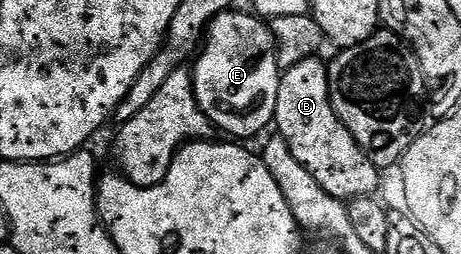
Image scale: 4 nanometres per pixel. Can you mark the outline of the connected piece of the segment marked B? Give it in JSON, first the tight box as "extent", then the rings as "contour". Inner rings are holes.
{"extent":[274,56,381,203],"contour":[[[313,56],[297,63],[297,67],[282,70],[277,91],[274,128],[279,128],[276,129],[278,136],[283,137],[285,143],[289,145],[293,157],[309,171],[310,175],[313,175],[313,179],[329,195],[335,196],[344,203],[355,197],[372,196],[379,185],[381,170],[371,162],[369,155],[357,143],[357,139],[353,139],[353,135],[349,135],[349,127],[345,127],[345,123],[341,123],[341,119],[337,119],[337,111],[333,111],[333,103],[329,99],[328,62],[319,60],[318,56]]]}

